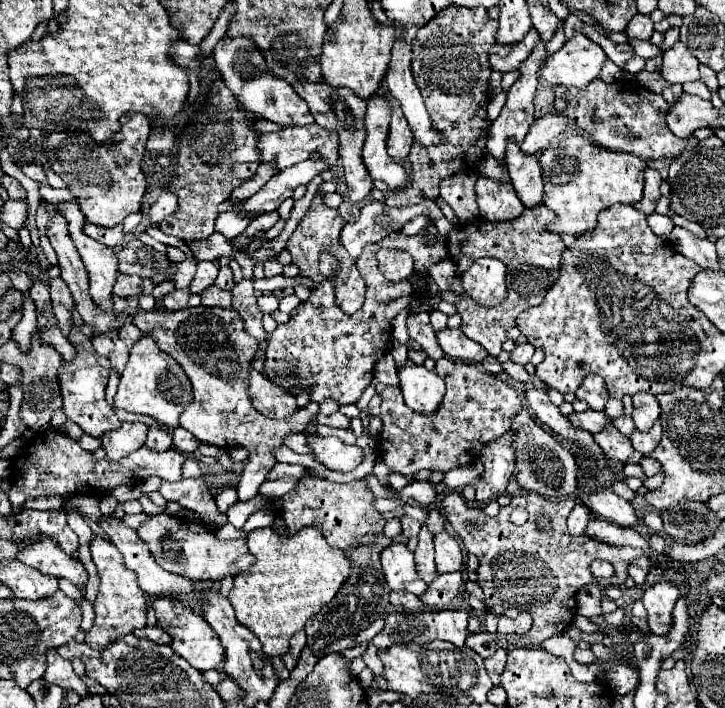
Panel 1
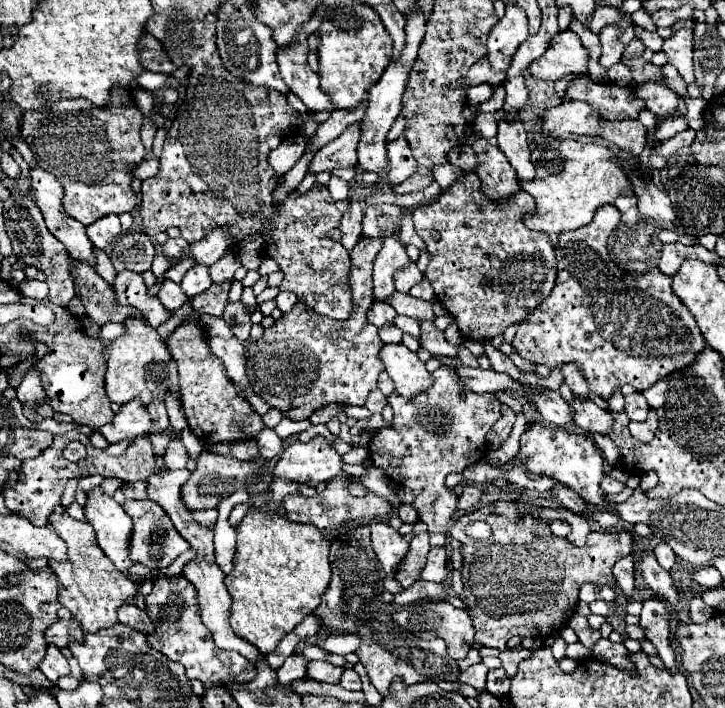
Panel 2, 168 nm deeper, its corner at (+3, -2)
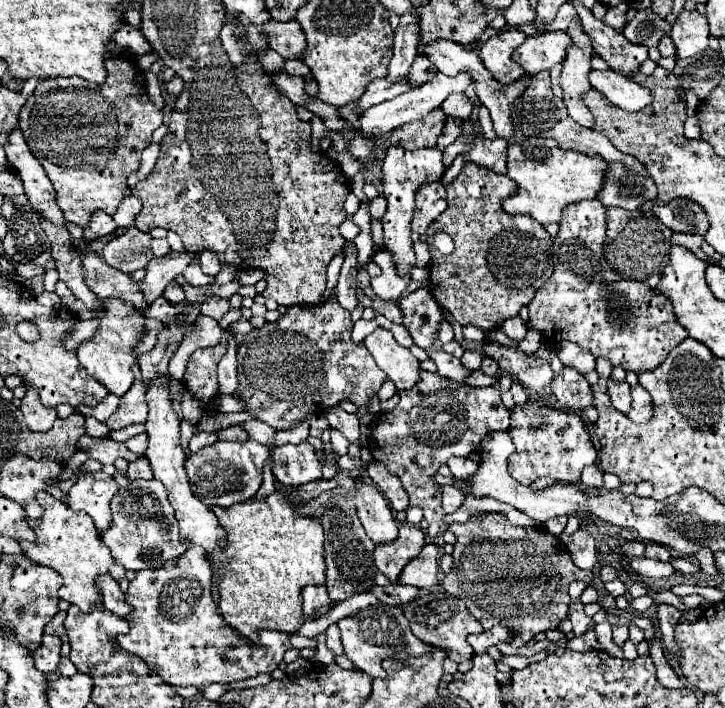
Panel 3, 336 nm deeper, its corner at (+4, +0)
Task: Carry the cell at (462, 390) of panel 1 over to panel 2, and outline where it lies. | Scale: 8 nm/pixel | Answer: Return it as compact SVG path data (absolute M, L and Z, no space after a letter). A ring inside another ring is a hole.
M439 367L433 373L433 385L431 389L425 389L415 397L415 401L405 401L405 397L399 397L399 393L393 393L389 397L389 405L395 411L395 417L391 425L379 429L373 439L371 439L371 461L373 465L381 467L385 475L397 485L403 485L411 489L414 495L414 505L418 512L418 518L427 523L429 535L431 535L431 545L446 545L447 529L449 521L457 509L457 495L445 485L445 477L449 473L463 473L465 467L477 463L479 459L485 457L487 451L487 433L491 425L501 417L501 403L495 399L493 393L473 393L469 391L457 377L453 367ZM443 465L443 467L441 467ZM441 469L445 469L445 475L441 477ZM437 475L437 477L435 477Z

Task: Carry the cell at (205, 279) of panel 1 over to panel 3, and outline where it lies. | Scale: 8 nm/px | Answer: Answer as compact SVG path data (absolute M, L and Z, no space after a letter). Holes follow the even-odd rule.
M196 259L194 263L190 263L190 267L186 267L186 271L184 271L182 275L184 275L184 279L186 279L190 285L194 285L194 287L204 287L204 285L214 283L214 277L206 275L206 273L200 269L198 259Z

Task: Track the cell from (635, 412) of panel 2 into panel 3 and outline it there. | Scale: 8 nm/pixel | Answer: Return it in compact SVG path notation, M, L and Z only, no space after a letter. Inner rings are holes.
M608 381L608 393L610 393L610 401L612 405L622 411L622 413L628 413L630 411L630 405L632 405L632 387L622 381L622 383L616 383L616 381Z

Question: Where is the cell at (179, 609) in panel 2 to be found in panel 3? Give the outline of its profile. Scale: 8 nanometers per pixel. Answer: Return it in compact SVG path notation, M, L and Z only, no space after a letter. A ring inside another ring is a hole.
M186 551L158 569L138 571L126 591L126 601L134 607L134 611L128 615L130 633L118 635L118 643L124 647L124 651L142 657L150 665L156 665L162 679L170 685L208 687L210 683L234 683L260 673L272 673L282 663L284 653L292 649L290 633L284 631L260 631L260 647L246 647L244 641L238 639L238 633L216 613L216 605L210 595L210 577L212 569L210 563L202 559L202 551Z

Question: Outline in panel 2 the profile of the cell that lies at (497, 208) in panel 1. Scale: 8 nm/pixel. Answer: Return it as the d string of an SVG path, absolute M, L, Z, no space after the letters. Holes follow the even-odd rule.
M481 137L473 143L473 151L477 155L475 173L481 177L483 193L489 199L503 201L521 189L515 169L511 169L511 163L499 147L489 145L489 141Z

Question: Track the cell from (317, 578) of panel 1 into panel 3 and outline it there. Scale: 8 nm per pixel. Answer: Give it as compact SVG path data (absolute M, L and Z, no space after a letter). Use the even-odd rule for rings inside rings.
M276 491L264 501L246 501L230 507L212 507L220 525L226 531L226 551L214 559L212 567L224 567L224 577L218 585L220 589L220 613L228 625L238 633L258 643L258 631L276 629L294 633L302 621L302 589L308 585L326 583L324 565L324 531L318 519L294 515L294 507Z

